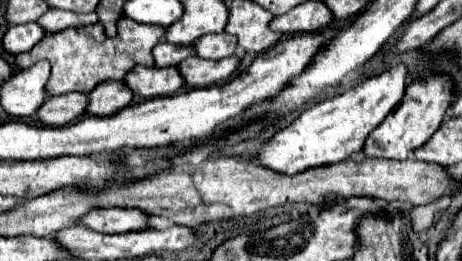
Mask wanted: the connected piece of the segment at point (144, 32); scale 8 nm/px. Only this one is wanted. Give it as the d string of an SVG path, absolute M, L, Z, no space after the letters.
M122 17L116 23L116 37L108 39L104 37L102 25L84 25L84 27L74 27L74 29L64 29L60 33L48 33L44 35L28 53L16 55L16 67L26 69L40 59L46 59L52 65L52 73L48 79L48 95L62 95L70 91L80 91L80 93L90 93L98 83L102 81L118 81L124 79L124 75L134 67L134 65L154 65L152 59L152 47L162 39L164 27L160 25L144 25L136 23L128 17Z

